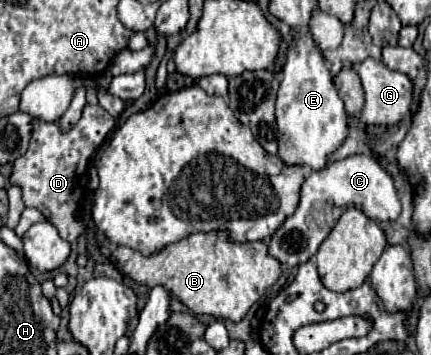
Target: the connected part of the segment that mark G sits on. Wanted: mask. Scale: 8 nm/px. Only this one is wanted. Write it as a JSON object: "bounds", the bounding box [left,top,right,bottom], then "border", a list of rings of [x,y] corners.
{"bounds":[357,59,413,127],"border":[[[365,59],[363,65],[357,67],[357,75],[363,83],[365,93],[365,107],[363,107],[363,123],[369,127],[389,127],[399,123],[411,107],[413,101],[413,83],[407,75],[401,75],[399,71],[387,69],[381,61]]]}

